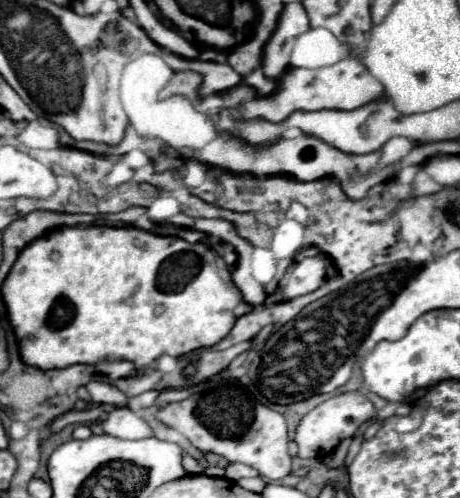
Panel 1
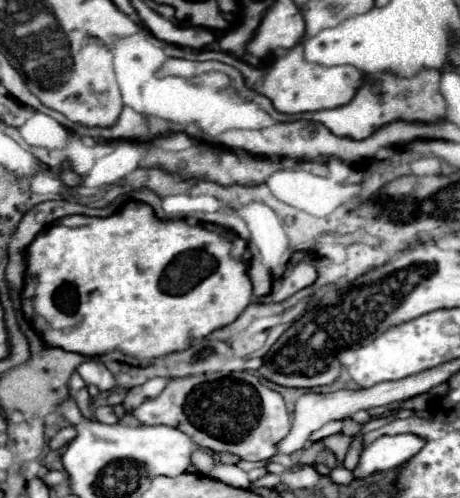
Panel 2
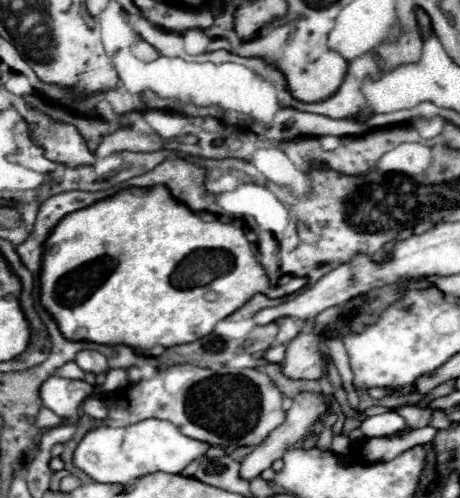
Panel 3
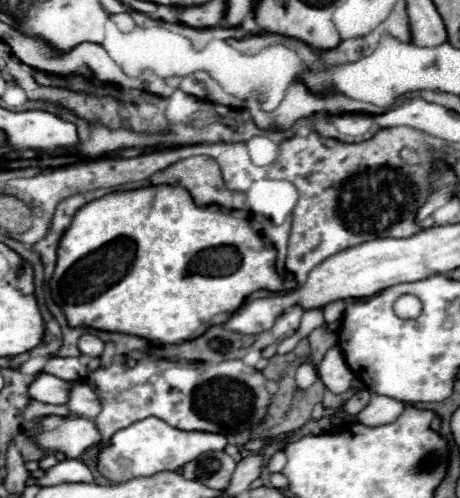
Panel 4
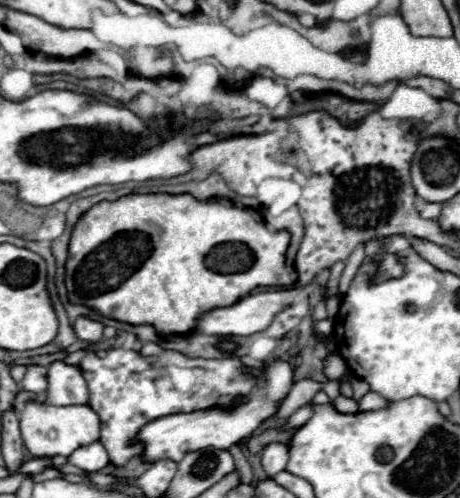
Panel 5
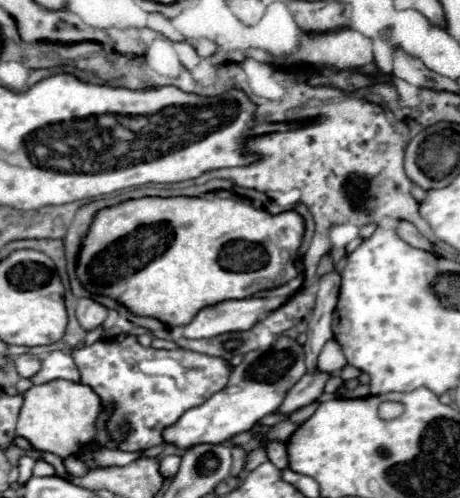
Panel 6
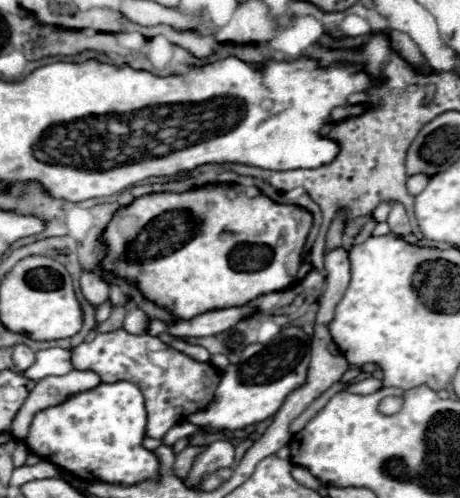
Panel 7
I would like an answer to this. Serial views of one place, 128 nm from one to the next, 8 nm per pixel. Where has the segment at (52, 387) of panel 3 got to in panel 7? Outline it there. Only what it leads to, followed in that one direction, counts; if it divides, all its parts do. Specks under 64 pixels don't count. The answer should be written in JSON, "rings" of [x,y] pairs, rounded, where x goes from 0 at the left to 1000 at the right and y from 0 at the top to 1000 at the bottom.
{"rings":[[[35,691],[30,695],[30,735],[52,747],[52,739],[70,735],[70,723],[74,723],[74,703],[61,699],[57,691]]]}

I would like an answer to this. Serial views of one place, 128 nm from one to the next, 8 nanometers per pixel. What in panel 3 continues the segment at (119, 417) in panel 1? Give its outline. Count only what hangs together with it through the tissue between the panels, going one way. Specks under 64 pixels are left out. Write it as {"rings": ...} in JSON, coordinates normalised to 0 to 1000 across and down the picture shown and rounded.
{"rings":[[[191,795],[183,807],[183,831],[204,839],[204,843],[230,843],[235,839],[235,827],[230,827],[230,815],[226,815],[226,803],[222,799],[200,799]]]}

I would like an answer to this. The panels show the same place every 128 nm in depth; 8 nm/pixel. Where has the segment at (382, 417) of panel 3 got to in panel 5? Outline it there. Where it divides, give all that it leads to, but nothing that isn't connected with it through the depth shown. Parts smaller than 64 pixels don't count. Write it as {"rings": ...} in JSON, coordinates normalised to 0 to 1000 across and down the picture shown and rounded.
{"rings":[[[800,787],[783,803],[783,823],[817,823],[817,819],[835,819],[839,811],[843,811],[843,803],[835,803],[830,795],[817,795],[817,787]]]}

